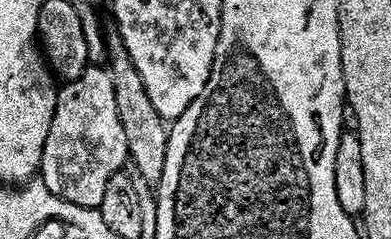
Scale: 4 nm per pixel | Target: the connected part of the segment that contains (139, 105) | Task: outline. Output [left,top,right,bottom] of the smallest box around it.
[107,31,168,187]

